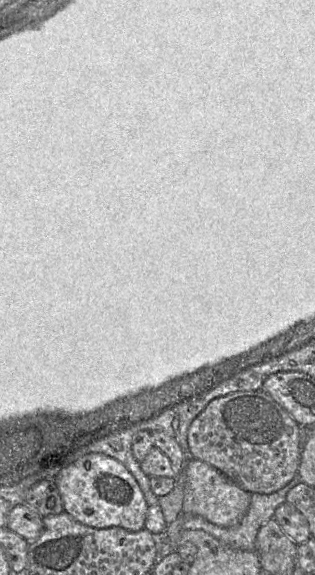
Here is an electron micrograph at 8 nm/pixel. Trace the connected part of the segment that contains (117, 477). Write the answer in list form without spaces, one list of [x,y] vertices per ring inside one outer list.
[[[88,454],[64,468],[54,479],[63,509],[76,521],[93,528],[121,527],[137,532],[145,528],[148,505],[128,469],[104,454]]]

